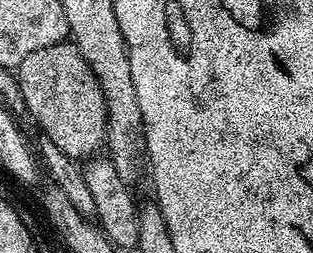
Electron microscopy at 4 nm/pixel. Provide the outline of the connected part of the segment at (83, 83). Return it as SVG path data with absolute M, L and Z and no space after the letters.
M73 42L32 50L16 69L18 89L25 111L42 127L41 135L56 142L64 154L82 162L103 151L106 142L106 99L96 74Z

